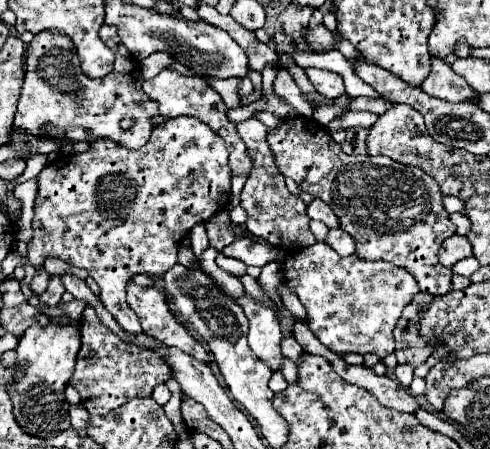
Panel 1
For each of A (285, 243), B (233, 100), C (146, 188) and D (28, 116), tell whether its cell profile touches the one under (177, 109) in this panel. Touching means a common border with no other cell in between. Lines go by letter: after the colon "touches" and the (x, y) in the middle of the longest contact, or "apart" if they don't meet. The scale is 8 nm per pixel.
A: touches (245, 147)
B: touches (216, 91)
C: touches (211, 130)
D: touches (149, 97)

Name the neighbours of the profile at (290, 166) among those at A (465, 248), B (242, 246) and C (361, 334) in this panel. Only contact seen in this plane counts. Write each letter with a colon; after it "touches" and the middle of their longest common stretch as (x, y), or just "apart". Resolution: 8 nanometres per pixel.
A: touches (439, 249)
B: apart
C: touches (393, 264)

